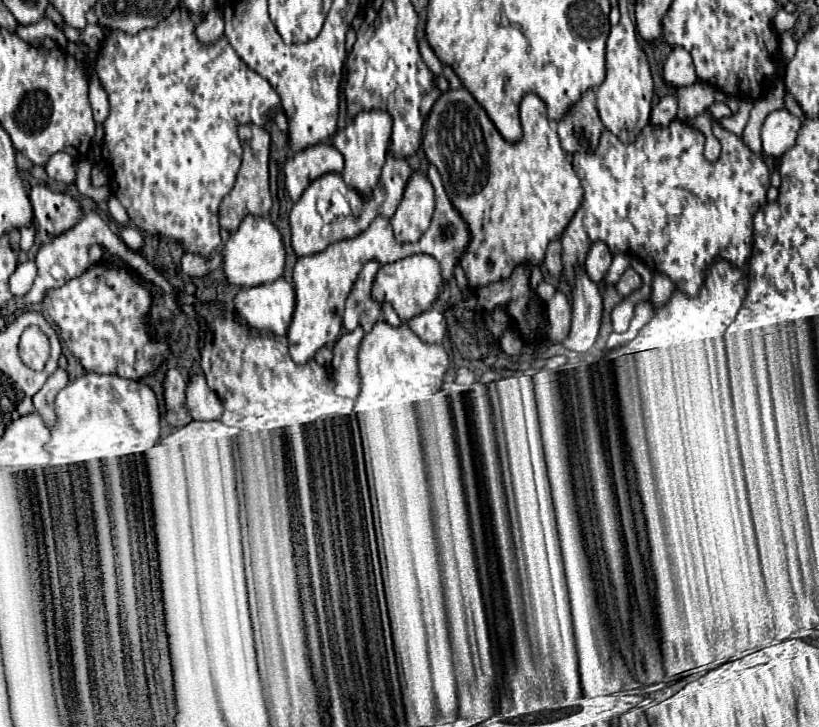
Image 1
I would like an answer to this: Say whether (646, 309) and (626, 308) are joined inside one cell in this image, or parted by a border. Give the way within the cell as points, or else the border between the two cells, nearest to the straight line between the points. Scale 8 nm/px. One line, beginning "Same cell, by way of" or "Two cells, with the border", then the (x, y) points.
Two cells, with the border (614, 334), (622, 334), (629, 329), (630, 321), (634, 318), (635, 306), (641, 302)

